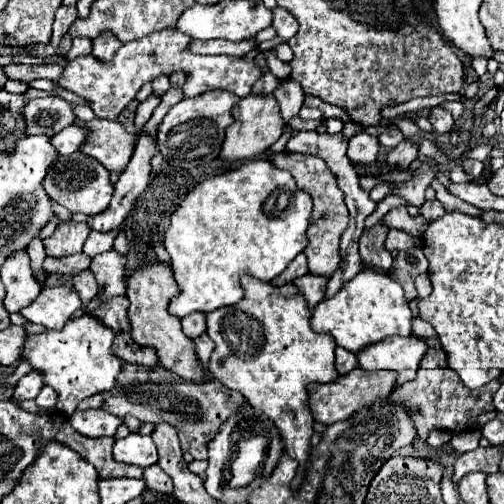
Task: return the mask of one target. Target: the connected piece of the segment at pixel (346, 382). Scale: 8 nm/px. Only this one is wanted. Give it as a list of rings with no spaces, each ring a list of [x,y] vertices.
[[[356,367],[354,371],[338,377],[334,383],[316,383],[308,387],[310,393],[310,411],[316,421],[332,425],[336,421],[350,419],[362,407],[370,407],[376,399],[386,399],[396,387],[396,373],[394,371],[364,371]]]

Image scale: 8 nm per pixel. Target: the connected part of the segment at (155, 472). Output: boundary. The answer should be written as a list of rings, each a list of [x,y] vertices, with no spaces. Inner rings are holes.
[[[152,465],[144,469],[144,483],[148,489],[156,493],[162,493],[162,495],[172,493],[172,479],[160,469],[160,465]]]

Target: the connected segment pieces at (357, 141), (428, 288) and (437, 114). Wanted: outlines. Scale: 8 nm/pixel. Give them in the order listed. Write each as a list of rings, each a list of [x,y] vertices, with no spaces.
[[[358,133],[348,143],[348,159],[352,163],[370,165],[378,159],[378,139],[368,133]]]
[[[418,275],[416,277],[416,291],[418,291],[420,299],[424,299],[424,297],[428,297],[432,293],[432,283],[430,283],[428,275]]]
[[[440,107],[430,109],[430,121],[432,121],[432,127],[434,127],[434,129],[432,129],[432,133],[434,133],[434,135],[438,135],[438,137],[448,135],[448,131],[452,131],[452,125],[454,125],[452,115],[450,115],[448,111],[440,109]]]

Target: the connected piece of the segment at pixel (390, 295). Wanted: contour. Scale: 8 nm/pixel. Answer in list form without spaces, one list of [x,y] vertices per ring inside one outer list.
[[[360,271],[338,291],[336,297],[316,305],[312,311],[312,329],[332,335],[340,347],[358,353],[390,335],[412,335],[412,319],[414,315],[408,307],[404,291],[396,281],[374,271]]]

